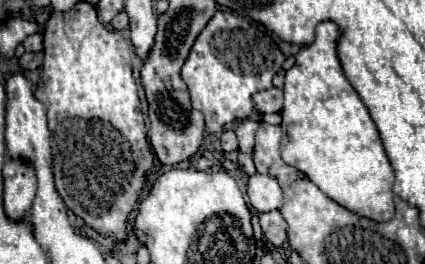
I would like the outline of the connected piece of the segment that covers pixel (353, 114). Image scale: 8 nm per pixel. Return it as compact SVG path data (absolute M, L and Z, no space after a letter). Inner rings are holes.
M322 22L316 26L316 40L310 46L304 46L296 54L296 64L284 76L284 108L282 108L282 160L302 174L306 174L326 196L336 200L340 206L366 216L376 222L392 220L394 216L394 200L392 200L392 184L394 170L384 152L380 134L376 124L372 122L368 108L360 100L358 92L346 80L336 44L340 38L340 26L336 22Z

